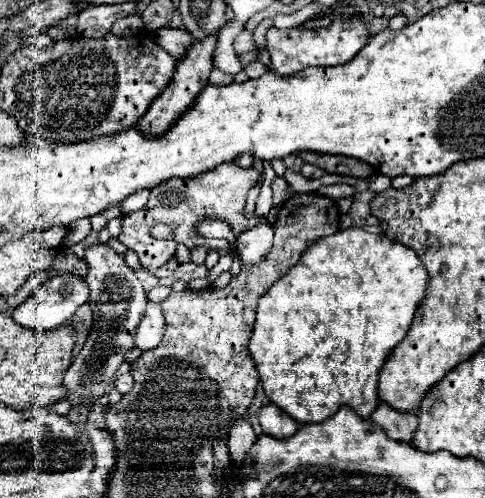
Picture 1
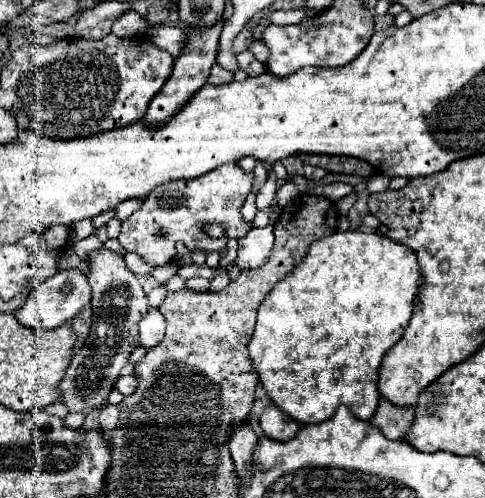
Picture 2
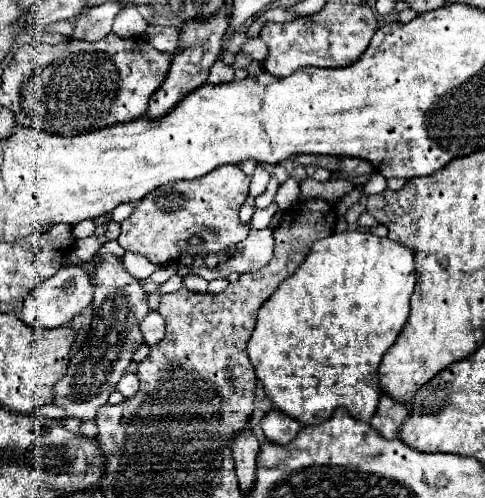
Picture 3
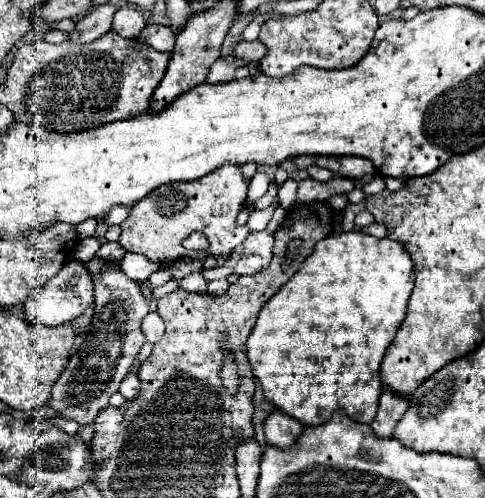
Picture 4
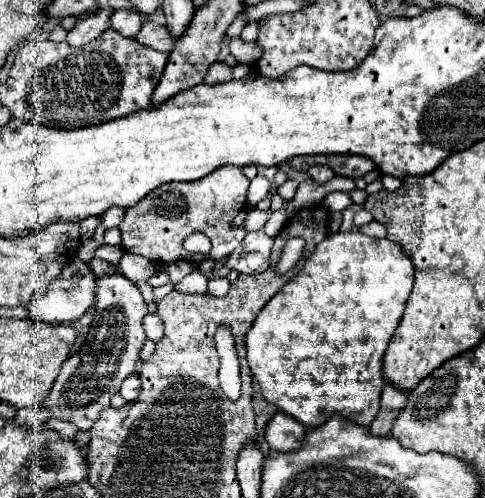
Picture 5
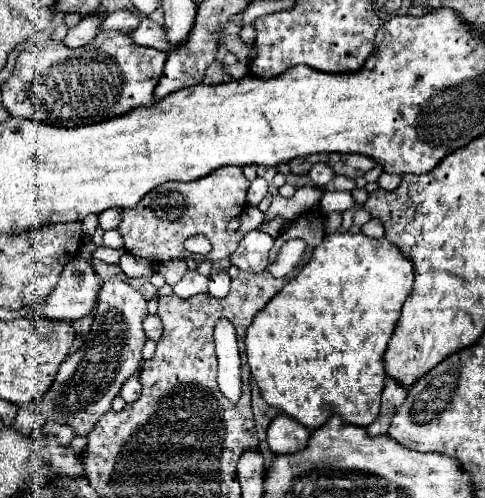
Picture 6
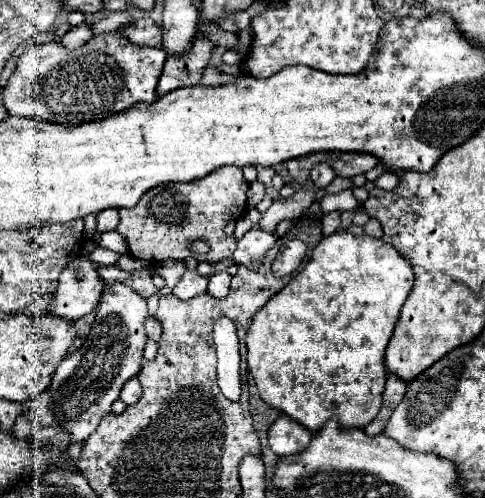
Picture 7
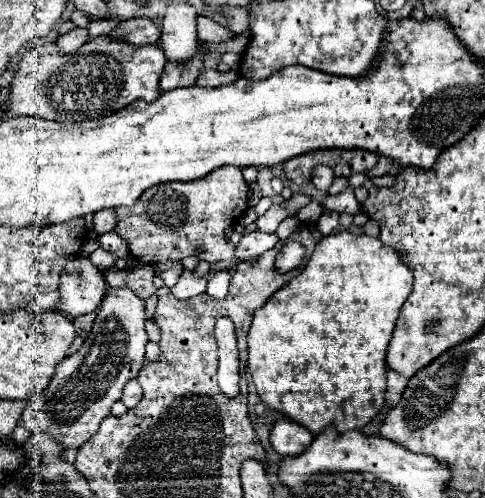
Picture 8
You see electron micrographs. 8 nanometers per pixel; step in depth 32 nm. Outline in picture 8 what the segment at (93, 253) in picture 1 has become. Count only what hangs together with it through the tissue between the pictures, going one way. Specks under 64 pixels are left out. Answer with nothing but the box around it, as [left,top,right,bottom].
[22,288,146,452]

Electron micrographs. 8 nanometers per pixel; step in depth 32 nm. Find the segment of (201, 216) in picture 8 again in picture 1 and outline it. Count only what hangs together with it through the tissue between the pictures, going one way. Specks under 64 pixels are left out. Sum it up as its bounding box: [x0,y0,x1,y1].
[118,162,258,272]

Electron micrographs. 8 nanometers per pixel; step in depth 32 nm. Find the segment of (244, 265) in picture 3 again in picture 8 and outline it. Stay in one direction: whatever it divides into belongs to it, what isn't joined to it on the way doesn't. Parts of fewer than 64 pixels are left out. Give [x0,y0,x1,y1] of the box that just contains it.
[234,230,278,260]

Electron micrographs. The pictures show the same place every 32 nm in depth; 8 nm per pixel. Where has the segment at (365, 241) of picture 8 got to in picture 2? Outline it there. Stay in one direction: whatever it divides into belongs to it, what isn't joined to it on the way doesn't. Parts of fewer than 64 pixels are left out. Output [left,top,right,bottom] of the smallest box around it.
[248,230,420,424]

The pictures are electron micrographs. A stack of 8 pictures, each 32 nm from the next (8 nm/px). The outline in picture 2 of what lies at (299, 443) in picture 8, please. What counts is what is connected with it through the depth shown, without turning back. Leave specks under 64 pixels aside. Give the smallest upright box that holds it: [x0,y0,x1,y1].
[260,406,300,442]

